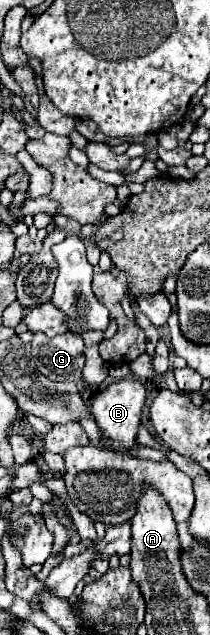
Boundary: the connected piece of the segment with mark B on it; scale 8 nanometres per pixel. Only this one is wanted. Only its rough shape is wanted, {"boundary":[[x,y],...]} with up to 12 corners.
{"boundary":[[130,378],[94,394],[104,448],[134,446],[146,388]]}

